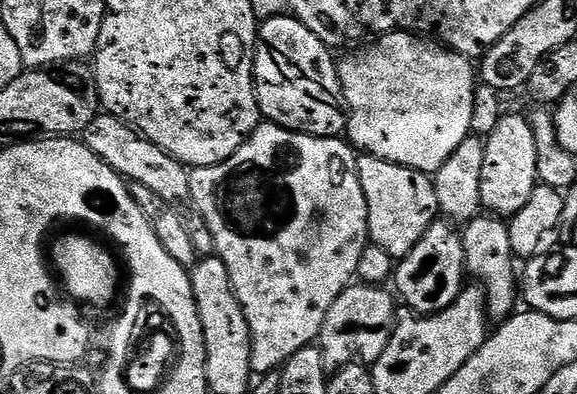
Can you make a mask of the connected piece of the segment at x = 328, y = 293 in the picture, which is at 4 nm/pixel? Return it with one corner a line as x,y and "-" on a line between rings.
261,123
251,133
243,146
229,159
216,165
190,170
189,191
190,204
195,205
197,212
203,216
207,229
211,232
211,241
215,244
214,256
219,257
229,267
229,279
233,283
233,291
241,303
247,316
251,332
251,371
262,375
282,370
290,357
297,355
306,345
315,345
319,340
319,332
325,323
325,315
329,315
329,307
337,303
337,299
356,280
357,263
361,263
361,251
369,244
367,236
367,204
365,191
359,178
359,162
357,153
346,140
339,137
310,137
308,133
295,133
291,129
283,129
280,125

